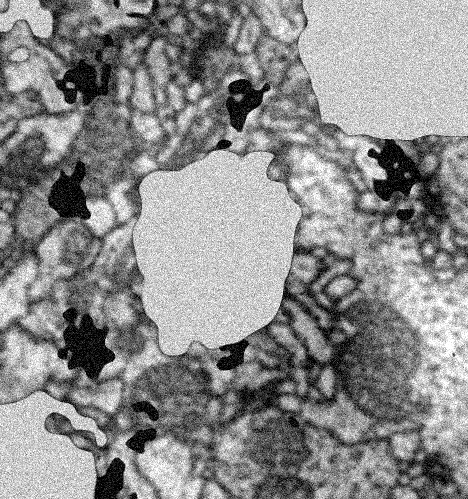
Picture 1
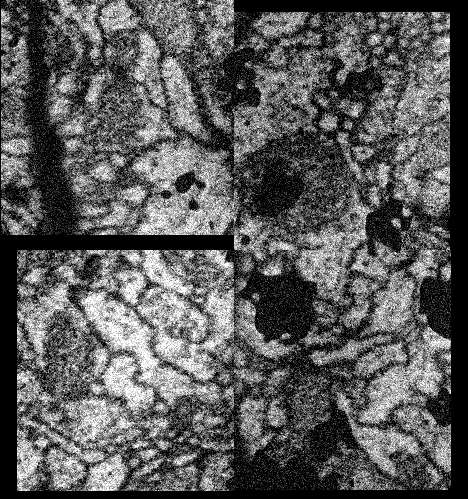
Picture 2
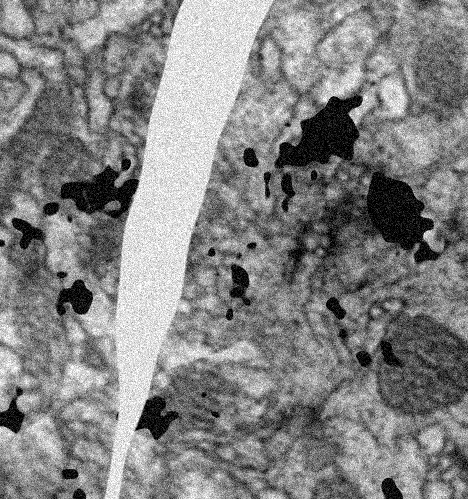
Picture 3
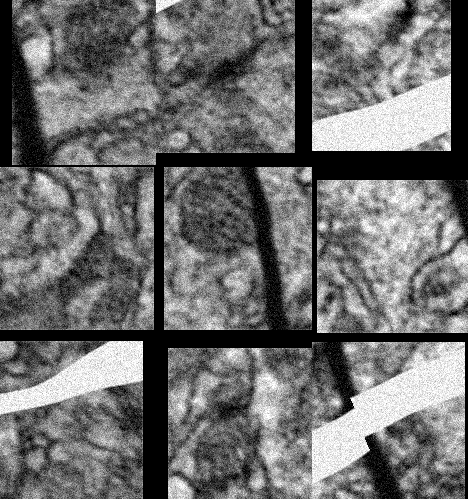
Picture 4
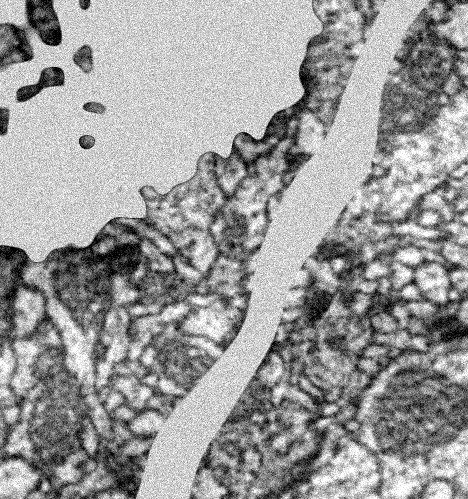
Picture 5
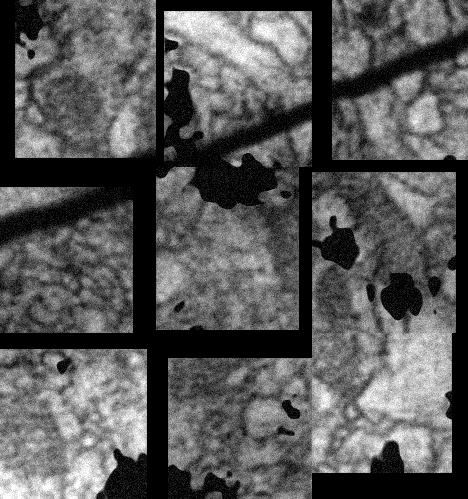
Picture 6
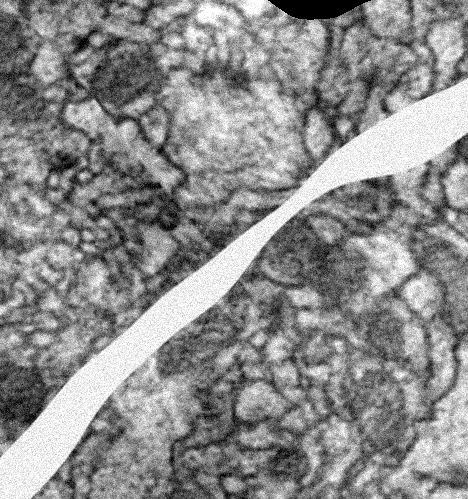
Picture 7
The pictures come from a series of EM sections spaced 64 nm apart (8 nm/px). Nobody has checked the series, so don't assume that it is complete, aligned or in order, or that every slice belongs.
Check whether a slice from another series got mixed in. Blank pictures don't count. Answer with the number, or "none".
none

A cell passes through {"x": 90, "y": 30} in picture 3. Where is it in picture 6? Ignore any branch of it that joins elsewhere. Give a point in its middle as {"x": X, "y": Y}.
{"x": 199, "y": 24}

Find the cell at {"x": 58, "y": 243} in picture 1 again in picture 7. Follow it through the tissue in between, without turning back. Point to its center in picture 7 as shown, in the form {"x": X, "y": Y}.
{"x": 394, "y": 333}

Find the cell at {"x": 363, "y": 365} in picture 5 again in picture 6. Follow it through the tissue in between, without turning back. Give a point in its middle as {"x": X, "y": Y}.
{"x": 60, "y": 380}

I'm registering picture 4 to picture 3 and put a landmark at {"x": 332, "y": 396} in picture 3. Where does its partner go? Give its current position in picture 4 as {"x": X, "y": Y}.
{"x": 250, "y": 52}

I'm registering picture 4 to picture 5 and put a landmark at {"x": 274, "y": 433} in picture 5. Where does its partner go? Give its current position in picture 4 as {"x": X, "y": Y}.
{"x": 212, "y": 27}

